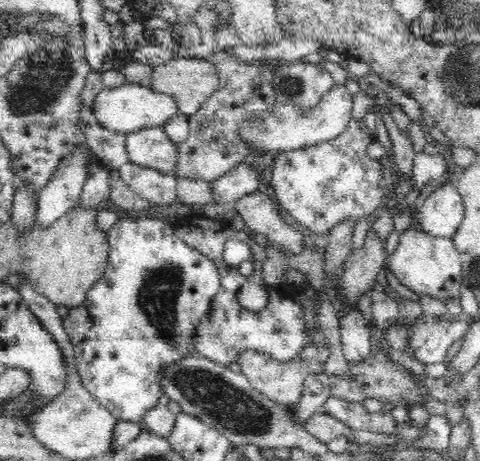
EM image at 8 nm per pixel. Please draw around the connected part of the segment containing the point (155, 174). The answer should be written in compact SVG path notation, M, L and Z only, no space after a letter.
M132 162L120 166L119 176L137 195L154 205L167 206L177 200L177 177Z

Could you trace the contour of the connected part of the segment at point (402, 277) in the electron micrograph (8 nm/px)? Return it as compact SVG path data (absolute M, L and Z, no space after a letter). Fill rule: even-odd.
M408 227L399 237L394 253L388 257L389 269L401 284L418 295L440 298L445 304L448 298L460 297L462 263L453 240L433 238L422 230Z

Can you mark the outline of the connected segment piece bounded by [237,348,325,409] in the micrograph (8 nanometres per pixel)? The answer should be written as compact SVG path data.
M253 348L240 352L237 360L241 373L247 376L250 382L250 389L258 391L270 400L279 403L292 409L300 400L303 391L303 383L307 376L312 373L324 372L325 365L317 360L304 360L298 358L297 360L276 360L274 357L265 352L258 352Z

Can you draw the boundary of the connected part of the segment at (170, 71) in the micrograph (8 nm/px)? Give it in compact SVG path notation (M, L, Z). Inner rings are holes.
M181 54L158 67L153 67L151 89L170 95L178 101L180 111L186 116L196 113L204 102L212 97L212 93L219 86L217 68L209 59L202 59L195 55Z

